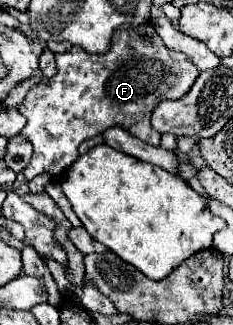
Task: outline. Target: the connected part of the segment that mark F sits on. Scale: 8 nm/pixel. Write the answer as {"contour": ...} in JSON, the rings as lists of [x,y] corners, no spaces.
{"contour":[[[153,25],[115,31],[111,49],[105,55],[73,47],[69,53],[57,53],[55,59],[57,75],[49,83],[31,87],[17,107],[27,117],[23,135],[33,145],[33,159],[23,169],[27,181],[41,173],[49,173],[53,181],[59,181],[59,175],[77,161],[79,145],[111,127],[123,127],[133,137],[159,145],[161,133],[149,123],[153,109],[165,99],[183,97],[199,75],[187,55],[171,51],[161,43]]]}

